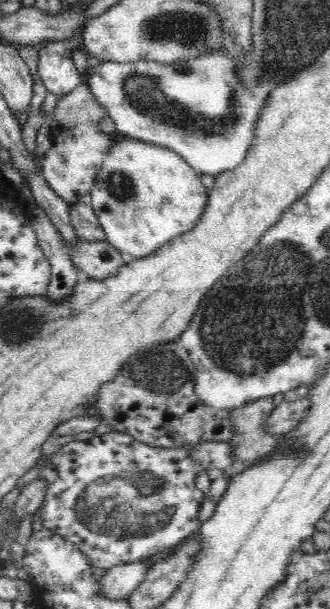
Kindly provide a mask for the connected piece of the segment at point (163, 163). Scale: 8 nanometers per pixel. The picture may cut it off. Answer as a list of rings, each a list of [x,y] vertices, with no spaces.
[[[122,136],[120,138],[112,139],[112,147],[110,147],[108,155],[105,156],[102,168],[98,175],[96,175],[96,179],[92,184],[89,199],[90,205],[92,206],[96,216],[98,216],[98,221],[106,234],[106,241],[122,253],[128,253],[128,255],[132,255],[134,258],[143,258],[146,257],[146,255],[150,255],[158,249],[158,247],[163,246],[164,243],[175,238],[176,235],[179,236],[180,234],[183,234],[184,231],[190,231],[190,229],[200,221],[200,215],[204,213],[208,201],[208,192],[209,191],[202,183],[201,174],[194,171],[194,169],[192,169],[192,167],[190,167],[190,165],[188,165],[188,163],[186,163],[186,161],[184,161],[184,159],[174,151],[162,146],[155,146],[154,144]]]

